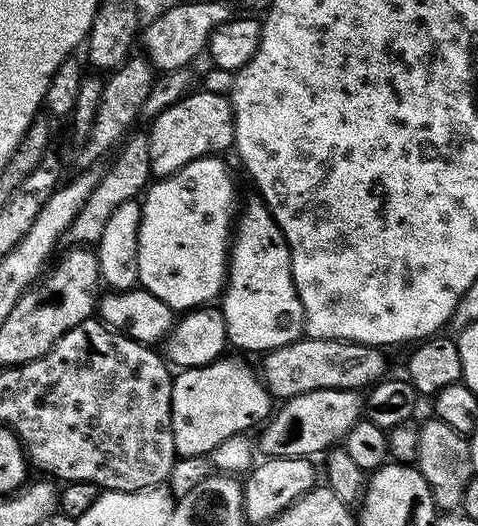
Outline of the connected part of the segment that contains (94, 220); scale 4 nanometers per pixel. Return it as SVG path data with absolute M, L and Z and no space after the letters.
M131 135L121 145L120 151L117 153L117 156L119 155L118 161L110 169L107 167L103 171L96 190L92 190L92 194L88 198L88 202L84 202L80 214L76 214L68 233L68 240L71 240L69 242L71 245L97 245L101 234L104 232L104 226L107 225L108 218L115 213L116 208L129 200L138 200L151 183L150 154L148 152L149 135L133 136Z

